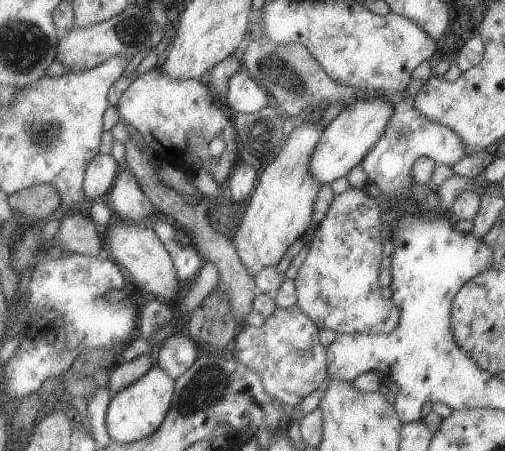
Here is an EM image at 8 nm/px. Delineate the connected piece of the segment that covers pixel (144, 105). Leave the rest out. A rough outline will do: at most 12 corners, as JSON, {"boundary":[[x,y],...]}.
{"boundary":[[156,67],[116,104],[160,162],[187,170],[193,135],[219,137],[211,179],[238,162],[232,115],[196,79]]}

